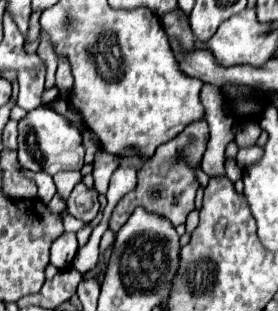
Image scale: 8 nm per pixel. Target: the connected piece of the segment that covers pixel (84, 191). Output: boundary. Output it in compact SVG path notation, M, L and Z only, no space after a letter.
M82 182L74 186L72 194L66 200L66 212L82 222L92 222L100 210L98 204L98 192L88 190Z

